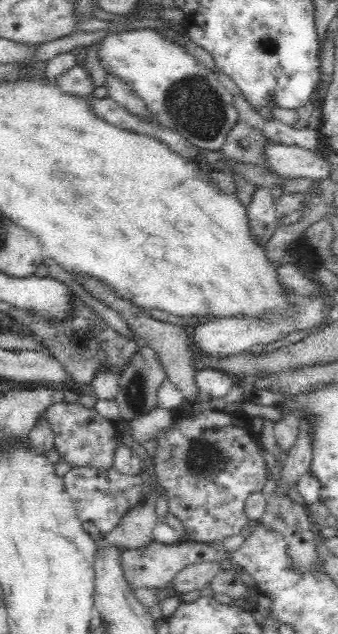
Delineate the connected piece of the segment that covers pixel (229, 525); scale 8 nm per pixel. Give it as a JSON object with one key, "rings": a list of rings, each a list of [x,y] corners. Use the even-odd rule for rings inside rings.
{"rings":[[[186,404],[175,410],[175,422],[167,429],[160,430],[160,432],[154,436],[152,442],[146,444],[146,446],[153,454],[157,482],[159,482],[159,486],[161,486],[162,490],[168,493],[169,512],[177,516],[183,524],[183,538],[190,541],[215,544],[218,541],[223,541],[227,536],[240,534],[243,527],[248,524],[251,514],[247,511],[247,500],[253,493],[262,491],[265,488],[264,486],[266,482],[268,482],[268,472],[266,472],[266,462],[256,446],[257,436],[259,434],[255,434],[252,426],[250,426],[250,417],[245,412],[242,410],[232,413],[222,410],[202,410],[194,414],[190,411],[191,408],[191,405]]]}

